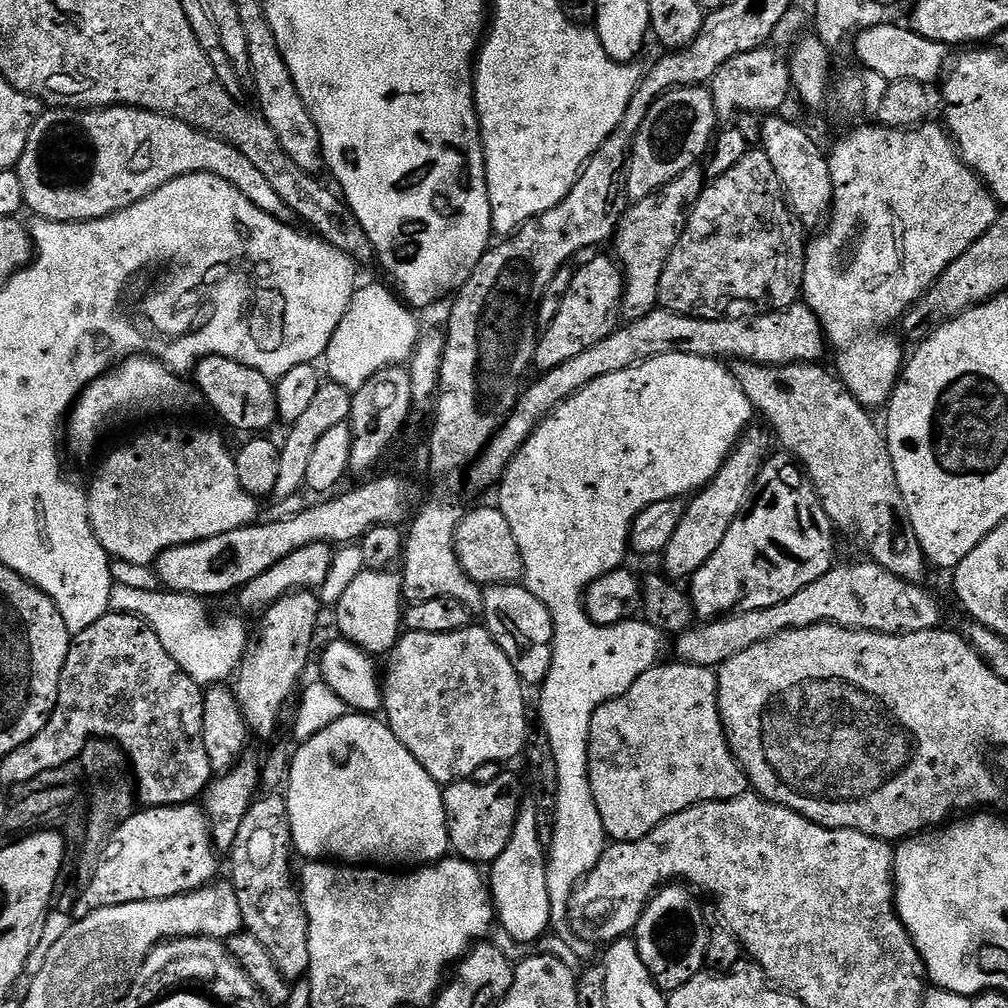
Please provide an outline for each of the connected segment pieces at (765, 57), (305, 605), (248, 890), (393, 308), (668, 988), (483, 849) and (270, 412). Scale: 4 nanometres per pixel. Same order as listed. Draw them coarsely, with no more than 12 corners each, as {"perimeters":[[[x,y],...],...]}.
{"perimeters":[[[775,47],[734,54],[714,74],[716,115],[772,114],[793,91]],[[321,597],[263,613],[234,676],[253,737],[270,739],[305,679]],[[287,799],[254,800],[228,854],[243,927],[294,984],[311,966]],[[361,285],[325,352],[353,393],[422,334],[390,288]],[[691,887],[653,896],[634,939],[665,994],[706,968],[710,927]],[[522,780],[443,789],[451,851],[490,866],[520,813]],[[207,356],[195,387],[233,428],[277,423],[276,385],[230,358]]]}

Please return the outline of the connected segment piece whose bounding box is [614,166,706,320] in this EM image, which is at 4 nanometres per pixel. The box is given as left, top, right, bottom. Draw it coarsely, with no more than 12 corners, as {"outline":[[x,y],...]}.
{"outline":[[703,167],[635,201],[616,228],[622,312],[660,303],[662,270],[698,198]]}

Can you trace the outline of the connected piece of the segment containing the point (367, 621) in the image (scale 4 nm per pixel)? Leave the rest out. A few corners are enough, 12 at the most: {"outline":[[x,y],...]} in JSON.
{"outline":[[363,570],[334,605],[341,637],[373,658],[402,635],[402,580]]}

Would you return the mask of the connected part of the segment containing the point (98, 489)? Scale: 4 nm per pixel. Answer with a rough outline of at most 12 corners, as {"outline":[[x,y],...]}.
{"outline":[[156,428],[87,485],[113,561],[246,528],[257,497],[208,428]]}

